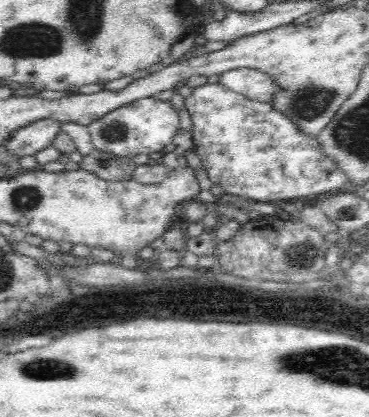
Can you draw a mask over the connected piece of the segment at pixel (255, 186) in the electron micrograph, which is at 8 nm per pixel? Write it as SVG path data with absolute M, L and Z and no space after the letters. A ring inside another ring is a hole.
M203 84L184 105L193 117L192 149L217 188L254 201L324 195L345 183L345 177L321 150L317 138L304 135L293 120L274 111L268 102L248 99L225 87Z

